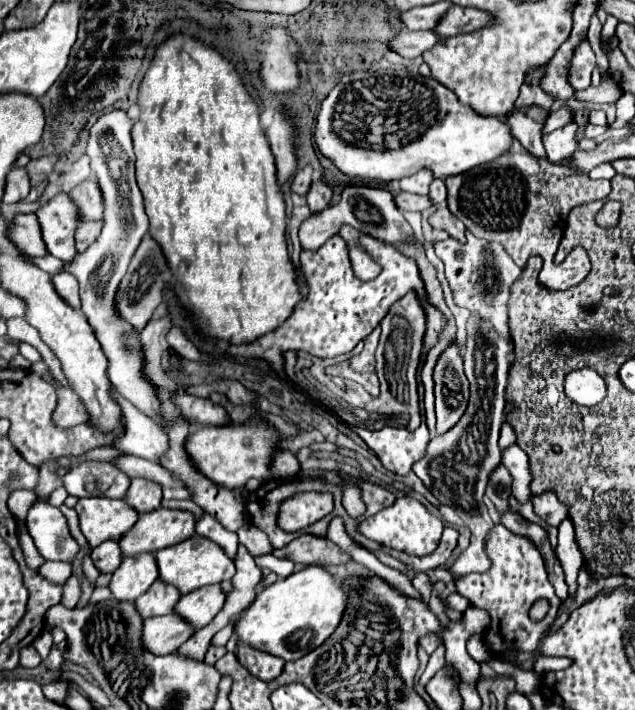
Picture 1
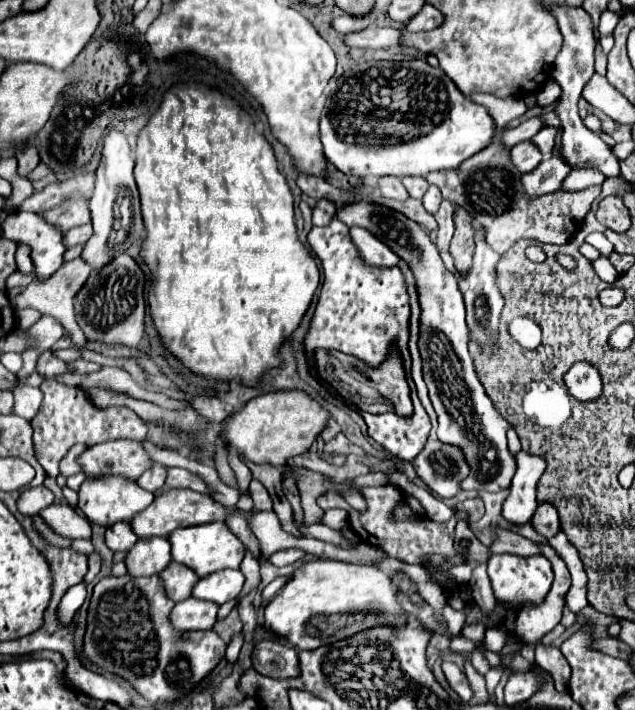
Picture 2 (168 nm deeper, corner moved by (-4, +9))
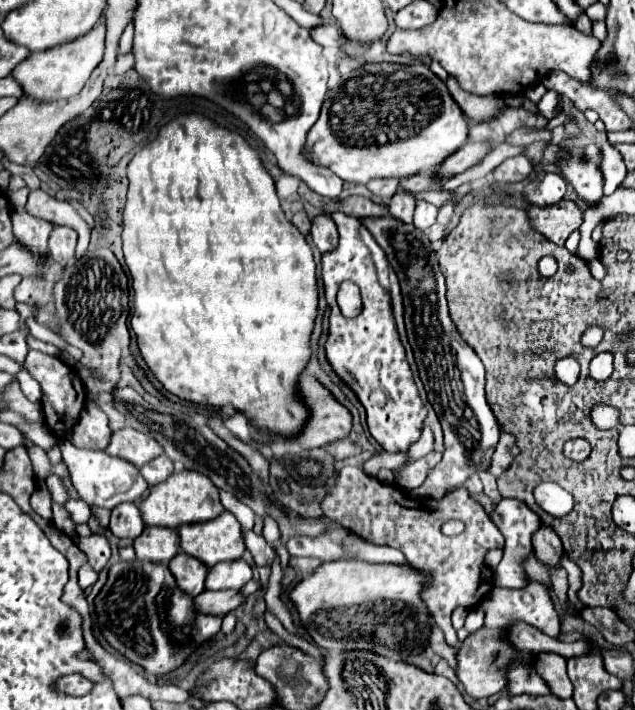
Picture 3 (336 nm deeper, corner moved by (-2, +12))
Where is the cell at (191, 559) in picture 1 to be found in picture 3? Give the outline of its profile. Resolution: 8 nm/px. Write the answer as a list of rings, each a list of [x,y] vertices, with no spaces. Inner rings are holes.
[[[227,510],[215,520],[207,520],[203,524],[185,524],[179,528],[179,534],[181,550],[195,556],[209,568],[223,560],[237,560],[245,552],[241,526]]]

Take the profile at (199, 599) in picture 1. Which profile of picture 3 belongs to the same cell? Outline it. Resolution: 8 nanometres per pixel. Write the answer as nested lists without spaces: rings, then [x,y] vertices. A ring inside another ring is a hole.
[[[239,558],[231,562],[219,562],[209,568],[205,588],[207,590],[227,590],[227,588],[243,588],[253,578],[251,566]]]

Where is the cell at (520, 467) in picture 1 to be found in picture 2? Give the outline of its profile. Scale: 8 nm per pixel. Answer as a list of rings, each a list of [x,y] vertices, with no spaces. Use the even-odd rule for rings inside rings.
[[[519,451],[515,459],[517,459],[517,473],[511,481],[509,497],[503,503],[503,517],[507,521],[521,525],[527,523],[537,509],[535,487],[545,471],[545,461],[525,451]]]

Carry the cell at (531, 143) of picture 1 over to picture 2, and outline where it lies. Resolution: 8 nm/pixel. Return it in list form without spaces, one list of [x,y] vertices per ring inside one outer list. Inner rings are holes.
[[[527,139],[525,143],[517,143],[517,147],[511,149],[511,157],[513,157],[515,167],[521,173],[533,171],[543,161],[541,151],[537,151],[537,147],[533,147],[533,141],[531,139]]]

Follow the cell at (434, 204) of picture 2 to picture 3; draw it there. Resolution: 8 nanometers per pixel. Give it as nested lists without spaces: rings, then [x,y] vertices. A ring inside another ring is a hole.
[[[417,202],[415,216],[413,216],[413,224],[417,230],[427,230],[429,226],[435,224],[435,218],[437,218],[437,208],[433,204]]]

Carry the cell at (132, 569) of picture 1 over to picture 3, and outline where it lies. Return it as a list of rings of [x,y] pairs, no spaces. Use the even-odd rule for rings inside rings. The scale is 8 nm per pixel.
[[[147,526],[133,546],[137,552],[137,560],[163,562],[163,564],[167,564],[181,550],[179,532],[161,526]]]

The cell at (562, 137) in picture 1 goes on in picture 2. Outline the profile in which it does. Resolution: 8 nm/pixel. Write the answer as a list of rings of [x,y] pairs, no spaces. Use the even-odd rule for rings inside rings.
[[[543,127],[535,137],[533,137],[533,143],[541,149],[541,153],[545,157],[551,157],[553,149],[555,149],[555,143],[557,143],[557,135],[559,135],[559,129],[557,127]]]

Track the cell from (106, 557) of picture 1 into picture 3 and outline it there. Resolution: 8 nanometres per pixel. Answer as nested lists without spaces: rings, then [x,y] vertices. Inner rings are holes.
[[[119,504],[119,508],[111,512],[109,528],[117,538],[137,538],[141,536],[145,522],[135,504]]]

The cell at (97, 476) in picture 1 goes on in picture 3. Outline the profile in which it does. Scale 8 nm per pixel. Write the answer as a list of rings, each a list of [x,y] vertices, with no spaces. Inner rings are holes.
[[[123,428],[119,432],[113,432],[111,442],[105,448],[105,452],[111,456],[125,458],[131,464],[135,464],[137,468],[141,468],[145,462],[161,456],[163,448],[155,438],[151,438],[147,434],[143,434],[135,428]]]

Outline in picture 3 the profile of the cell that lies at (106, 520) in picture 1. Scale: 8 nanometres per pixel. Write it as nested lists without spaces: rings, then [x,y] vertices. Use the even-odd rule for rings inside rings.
[[[65,438],[59,440],[59,448],[63,454],[63,462],[69,468],[73,486],[77,488],[79,496],[91,506],[113,510],[121,502],[139,502],[141,494],[149,488],[139,468],[135,468],[133,464],[127,464],[127,460],[119,460],[117,456],[115,458],[107,456],[107,452],[103,450],[79,450]]]

